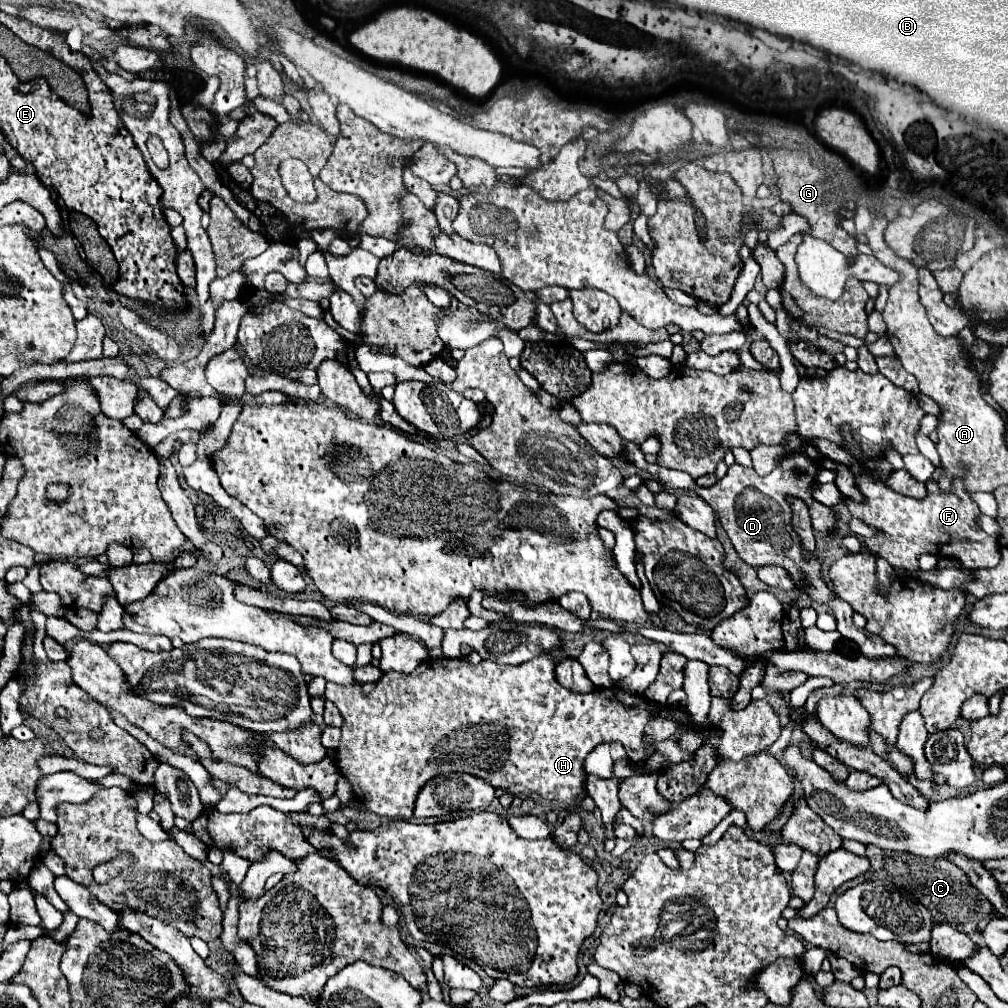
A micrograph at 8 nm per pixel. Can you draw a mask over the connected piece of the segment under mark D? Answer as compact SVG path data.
M738 463L730 465L726 475L712 487L698 487L688 473L682 473L682 471L670 471L670 469L664 469L660 465L648 465L646 467L646 473L650 473L652 477L660 479L662 483L666 483L668 487L672 489L692 489L694 493L698 493L700 497L704 497L712 507L714 511L718 513L718 519L722 523L722 527L726 529L734 549L738 551L740 559L744 563L748 563L750 567L758 569L758 567L764 567L764 565L782 565L788 569L788 573L794 577L796 581L796 587L802 589L806 595L810 595L814 601L820 601L820 603L826 603L836 621L838 621L838 633L850 641L854 641L858 647L860 647L860 653L868 659L882 659L882 657L890 657L896 655L896 649L890 647L890 643L884 643L884 639L880 639L878 635L872 635L864 629L858 629L854 623L852 623L852 607L848 607L846 601L834 597L830 593L830 589L826 587L822 575L820 575L820 561L818 557L814 559L804 559L802 555L802 547L800 547L800 537L796 535L796 531L792 529L792 523L790 523L790 505L786 503L786 495L796 495L800 499L806 501L806 505L810 507L810 515L812 515L812 527L816 533L820 533L824 539L830 539L830 529L834 529L834 511L830 507L824 507L822 503L814 501L812 499L812 483L814 483L814 477L804 473L804 479L798 477L798 473L794 469L788 469L786 463L780 463L770 475L766 477L760 477L754 469L750 467L742 467Z

